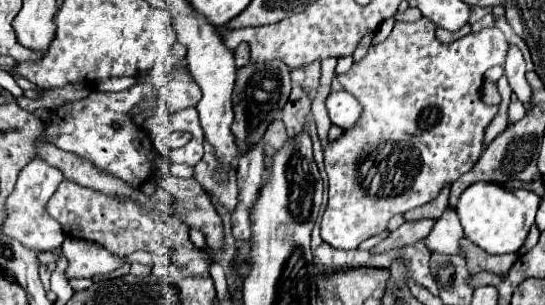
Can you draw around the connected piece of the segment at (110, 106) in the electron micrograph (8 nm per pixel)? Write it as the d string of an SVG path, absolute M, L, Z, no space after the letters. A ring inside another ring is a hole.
M135 85L121 93L95 91L77 103L67 103L63 107L51 109L49 121L45 127L45 135L59 149L73 151L73 153L89 159L91 163L95 163L99 169L109 171L131 185L139 185L141 181L151 177L155 149L153 149L147 133L131 123L129 111L139 101L147 99L149 95L153 95L151 85ZM117 121L121 125L119 129L113 127L113 123L117 123Z

